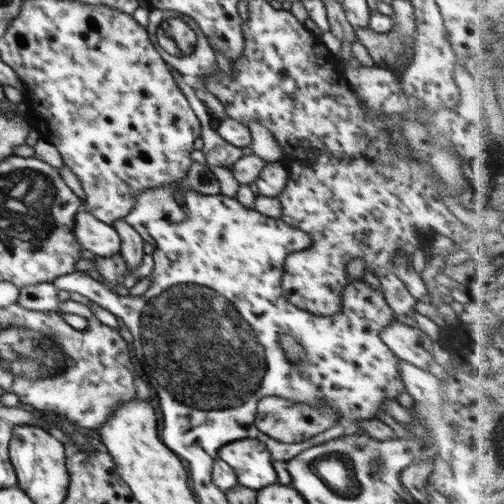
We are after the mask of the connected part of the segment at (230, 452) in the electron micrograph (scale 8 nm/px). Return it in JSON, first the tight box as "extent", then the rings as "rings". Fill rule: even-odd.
{"extent":[219,440,278,490],"rings":[[[237,440],[221,446],[219,457],[236,472],[238,484],[260,490],[278,482],[272,456],[258,440]]]}

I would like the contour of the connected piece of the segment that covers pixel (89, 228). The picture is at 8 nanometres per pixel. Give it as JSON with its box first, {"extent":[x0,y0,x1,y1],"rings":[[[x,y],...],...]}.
{"extent":[73,212,121,258],"rings":[[[88,212],[77,213],[73,235],[96,257],[108,258],[121,252],[121,239],[116,230]]]}

